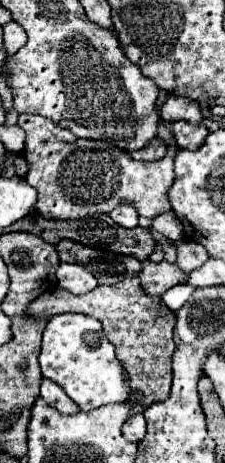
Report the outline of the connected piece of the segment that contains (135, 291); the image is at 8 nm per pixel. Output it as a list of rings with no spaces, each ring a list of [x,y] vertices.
[[[124,279],[114,285],[98,285],[94,291],[84,295],[74,295],[62,287],[42,293],[36,303],[30,303],[30,315],[50,319],[60,313],[84,313],[98,319],[104,327],[106,337],[116,347],[116,357],[124,367],[128,381],[128,399],[136,393],[142,395],[144,407],[164,401],[170,395],[172,387],[172,329],[174,313],[164,305],[162,299],[150,297],[142,291],[140,279]]]

